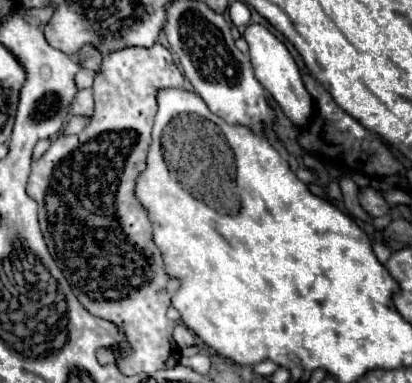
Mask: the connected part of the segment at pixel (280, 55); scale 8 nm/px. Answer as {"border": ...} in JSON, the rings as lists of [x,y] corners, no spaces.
{"border":[[[248,25],[244,31],[244,39],[246,39],[248,49],[250,49],[250,59],[252,59],[256,79],[276,99],[280,109],[286,113],[286,117],[294,125],[306,125],[314,113],[314,103],[312,103],[312,97],[308,95],[306,87],[302,85],[298,65],[292,59],[292,55],[288,53],[288,49],[284,47],[284,43],[262,25]]]}

